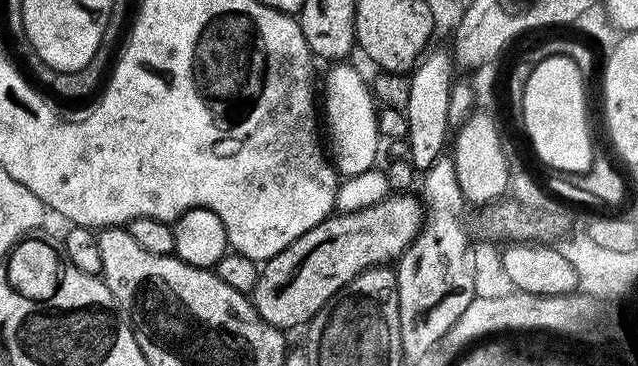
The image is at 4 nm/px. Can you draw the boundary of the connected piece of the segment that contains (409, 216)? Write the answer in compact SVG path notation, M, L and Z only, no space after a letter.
M410 192L390 194L382 201L360 211L331 214L324 222L306 231L292 245L261 265L256 286L250 293L254 308L266 322L283 332L289 331L289 328L305 327L352 278L366 272L368 268L397 261L419 234L424 219L425 211L421 199Z

